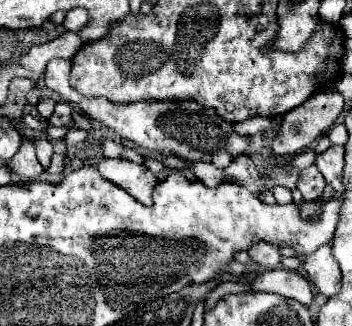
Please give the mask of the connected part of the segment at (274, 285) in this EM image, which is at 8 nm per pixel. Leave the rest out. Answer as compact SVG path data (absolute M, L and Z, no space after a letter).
M283 268L267 270L267 272L259 274L251 282L251 288L255 292L275 292L275 294L281 294L281 296L297 300L297 302L301 302L305 306L309 306L311 300L313 300L309 280L305 276L301 276L299 272L283 270Z

